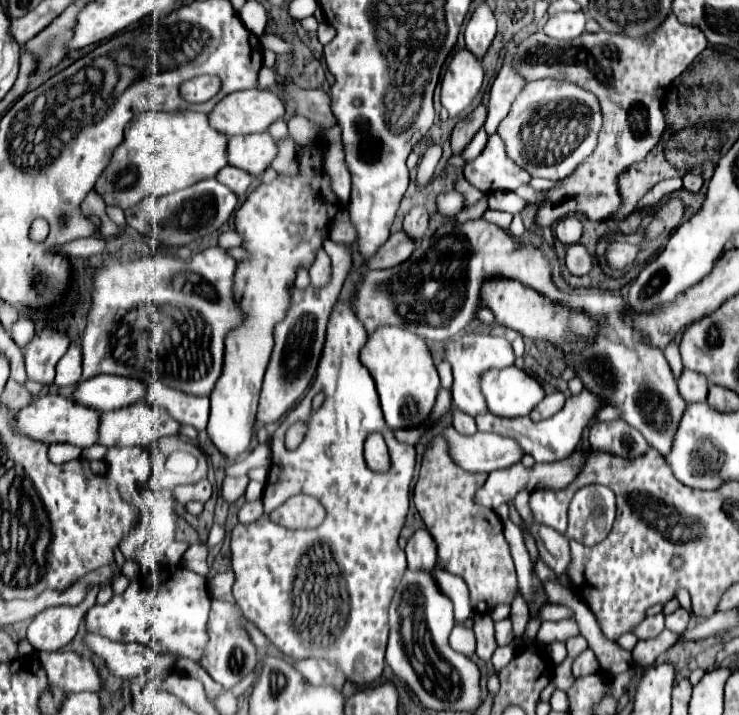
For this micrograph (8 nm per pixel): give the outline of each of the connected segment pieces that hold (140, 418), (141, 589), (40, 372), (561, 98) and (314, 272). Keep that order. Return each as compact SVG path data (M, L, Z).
M137 401L129 407L107 411L101 415L101 429L99 429L99 443L105 447L125 447L125 445L139 445L147 447L163 437L179 435L181 423L171 419L169 413L163 413L163 409L153 405L143 405L143 401Z
M177 567L167 579L161 579L159 576L162 574L149 575L149 587L140 585L138 581L133 581L123 595L113 597L105 605L93 605L85 615L87 631L103 635L111 641L141 643L160 654L185 656L199 662L205 645L207 645L207 619L209 619L209 611L211 611L211 597L207 593L207 581L201 575L184 567Z
M41 331L25 349L25 369L31 381L41 385L53 385L55 365L65 355L69 339L55 331Z
M539 79L539 81L531 81L529 85L525 85L523 93L519 93L519 97L515 99L509 115L501 121L497 133L499 137L505 141L507 147L507 155L525 171L531 173L531 177L543 177L543 179L565 179L569 177L587 157L591 157L591 153L595 151L595 145L599 141L599 133L603 127L603 113L601 113L601 105L599 99L573 83L567 81L559 81L559 79Z
M319 249L317 253L315 253L315 261L313 261L313 265L309 267L309 275L311 275L311 283L315 285L315 287L321 287L327 279L329 279L329 257L325 255L325 251L323 249Z

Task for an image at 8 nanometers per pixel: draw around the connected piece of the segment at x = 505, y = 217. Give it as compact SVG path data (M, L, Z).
M485 211L485 219L489 219L489 221L493 221L495 225L499 225L499 227L503 227L503 229L509 229L509 225L511 225L511 221L513 221L513 215L511 213L505 213L505 211Z

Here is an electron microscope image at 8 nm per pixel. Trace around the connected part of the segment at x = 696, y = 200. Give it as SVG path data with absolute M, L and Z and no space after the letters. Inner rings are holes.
M679 189L679 191L673 193L673 197L679 197L679 199L683 199L683 201L687 203L685 217L689 219L693 213L699 211L699 207L701 207L701 203L703 203L703 199L705 199L705 193L687 193L685 189Z

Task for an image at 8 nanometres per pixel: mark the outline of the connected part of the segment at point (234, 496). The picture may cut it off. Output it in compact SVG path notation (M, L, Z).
M243 475L243 477L225 477L223 485L221 485L221 495L227 503L235 503L239 497L245 495L245 489L247 489L247 483L249 483L249 477Z

